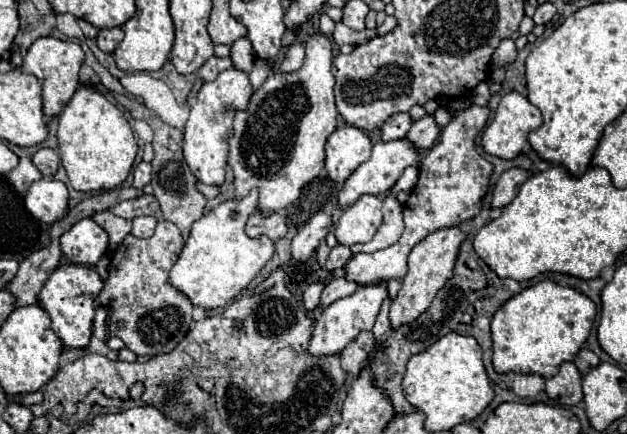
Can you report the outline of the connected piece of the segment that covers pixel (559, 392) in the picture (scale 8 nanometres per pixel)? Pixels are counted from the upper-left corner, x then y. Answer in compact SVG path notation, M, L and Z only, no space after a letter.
M563 362L559 374L553 378L547 378L545 392L549 394L551 400L555 400L561 406L579 404L583 400L583 390L581 390L581 374L575 368L575 364Z

